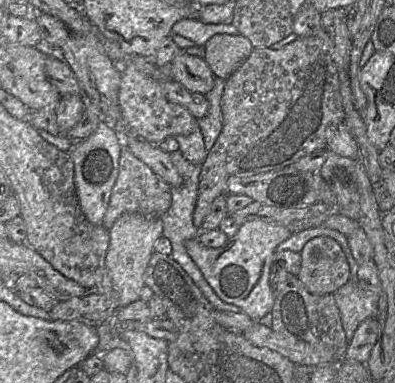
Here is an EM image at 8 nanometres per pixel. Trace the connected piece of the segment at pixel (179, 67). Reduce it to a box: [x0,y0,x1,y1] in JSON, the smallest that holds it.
[169,48,214,95]

